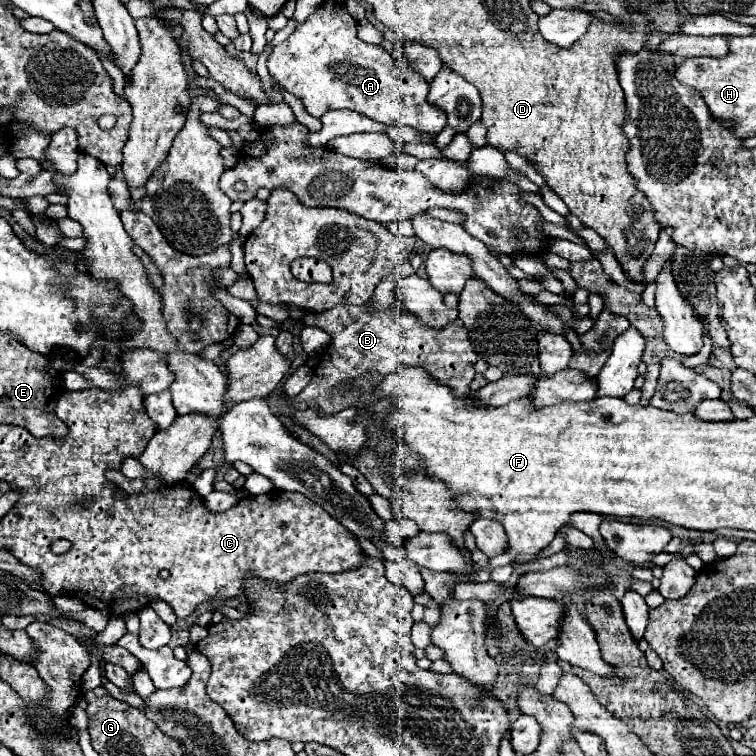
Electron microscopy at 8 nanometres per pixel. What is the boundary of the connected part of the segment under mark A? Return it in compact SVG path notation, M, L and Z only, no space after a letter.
M326 1L284 43L272 49L268 71L288 93L302 99L312 117L322 117L328 109L354 109L388 125L410 125L426 135L438 135L446 125L446 113L426 99L428 81L410 63L394 59L382 45L370 45L358 39L356 31L358 23L346 11L344 3Z

